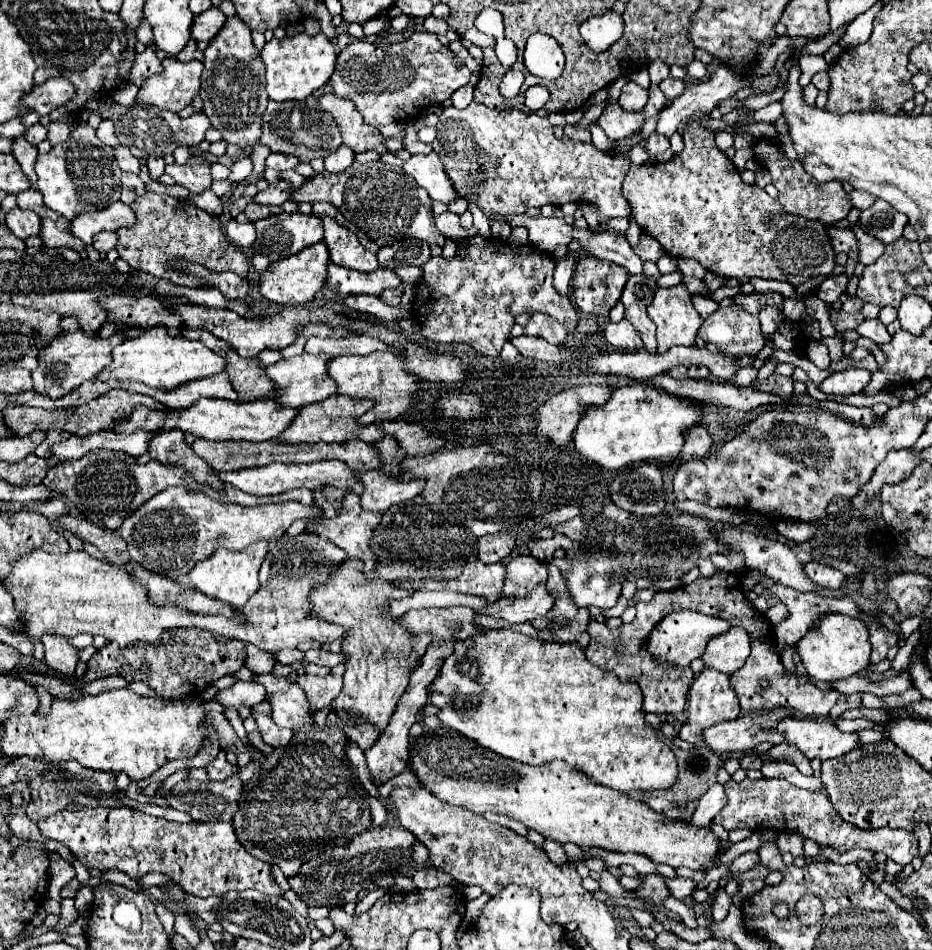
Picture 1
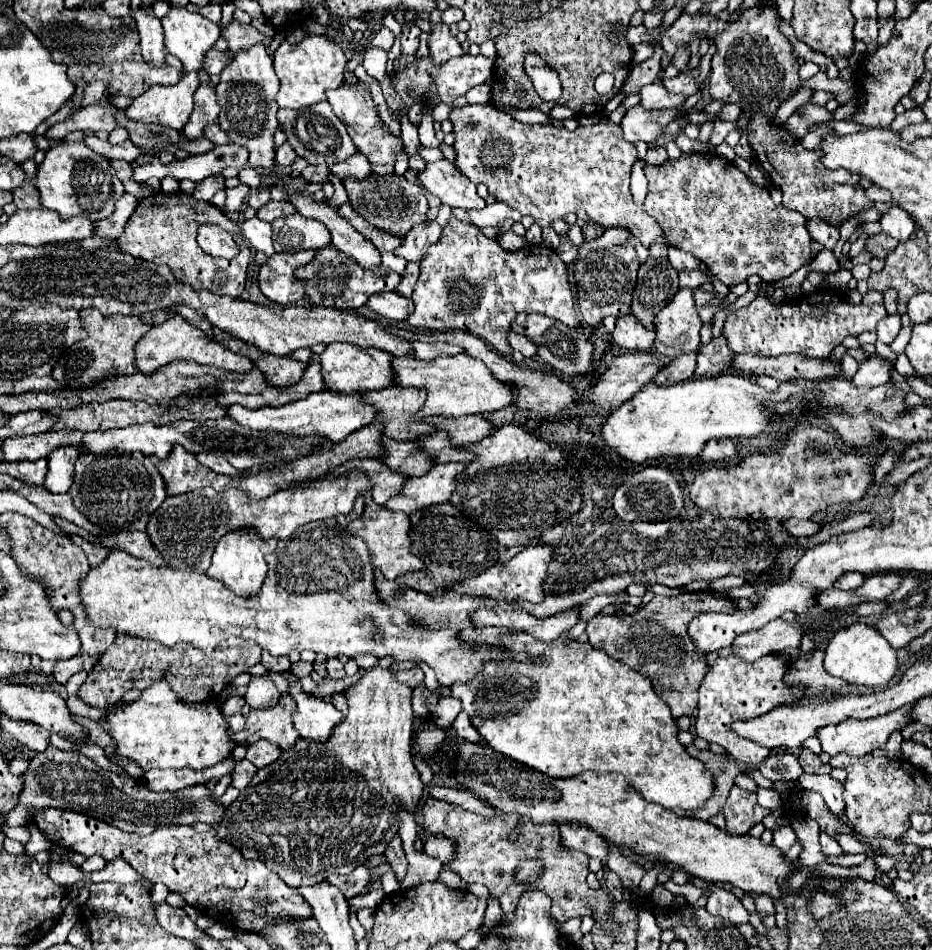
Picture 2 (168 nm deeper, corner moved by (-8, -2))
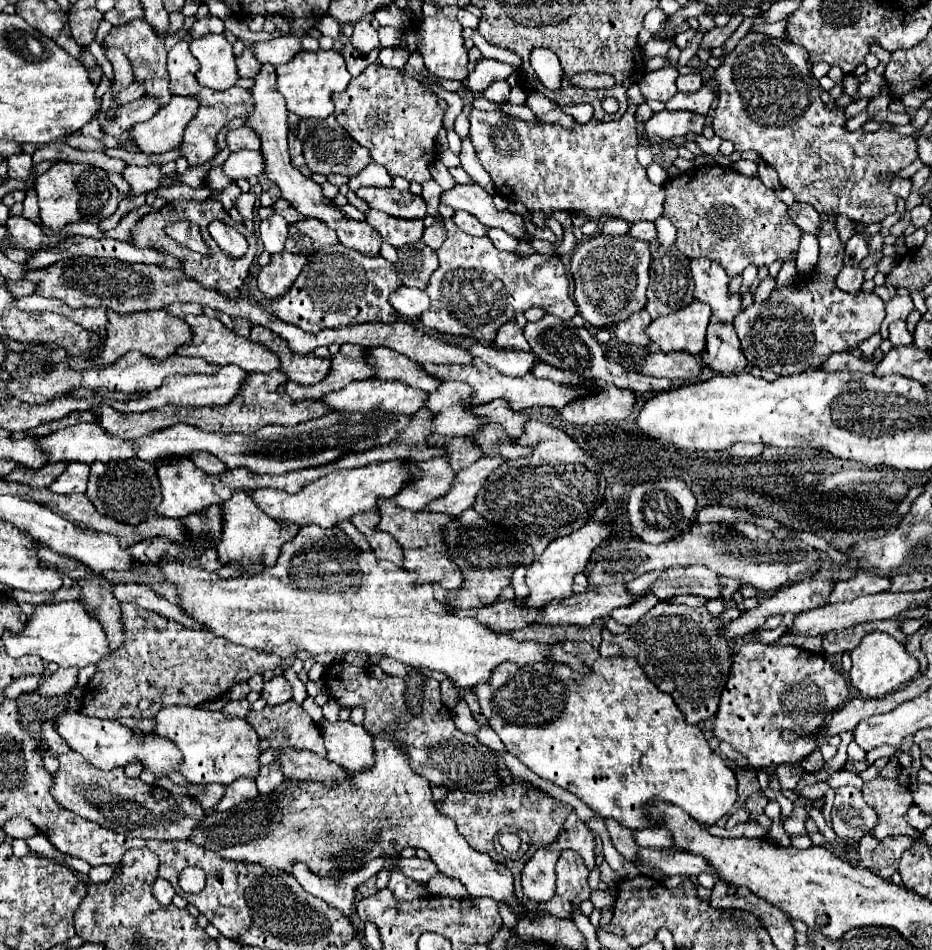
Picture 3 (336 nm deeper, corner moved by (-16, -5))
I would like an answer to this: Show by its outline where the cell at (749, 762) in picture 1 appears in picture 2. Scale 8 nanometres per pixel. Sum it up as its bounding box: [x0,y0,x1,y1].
[758,751,804,781]

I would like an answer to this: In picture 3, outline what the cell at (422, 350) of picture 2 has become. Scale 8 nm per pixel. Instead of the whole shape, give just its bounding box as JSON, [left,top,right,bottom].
[466,342,536,376]

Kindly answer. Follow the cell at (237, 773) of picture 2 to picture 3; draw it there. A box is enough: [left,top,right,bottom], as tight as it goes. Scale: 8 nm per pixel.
[256,764,284,794]

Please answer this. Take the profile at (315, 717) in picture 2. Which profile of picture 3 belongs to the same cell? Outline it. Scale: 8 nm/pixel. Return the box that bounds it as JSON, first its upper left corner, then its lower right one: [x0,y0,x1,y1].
[320,718,372,772]

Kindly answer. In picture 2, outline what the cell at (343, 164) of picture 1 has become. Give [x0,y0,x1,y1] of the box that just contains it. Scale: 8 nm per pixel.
[330,153,372,179]

